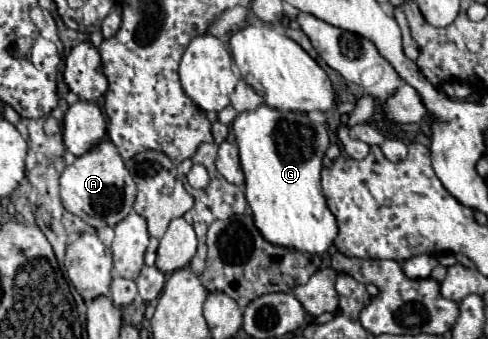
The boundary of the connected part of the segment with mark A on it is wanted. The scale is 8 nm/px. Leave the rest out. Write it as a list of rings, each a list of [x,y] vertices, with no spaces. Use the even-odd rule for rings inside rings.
[[[101,141],[91,151],[77,157],[73,165],[65,167],[61,173],[61,201],[69,213],[77,215],[95,229],[103,229],[107,225],[115,227],[131,213],[135,201],[135,181],[111,141]]]

